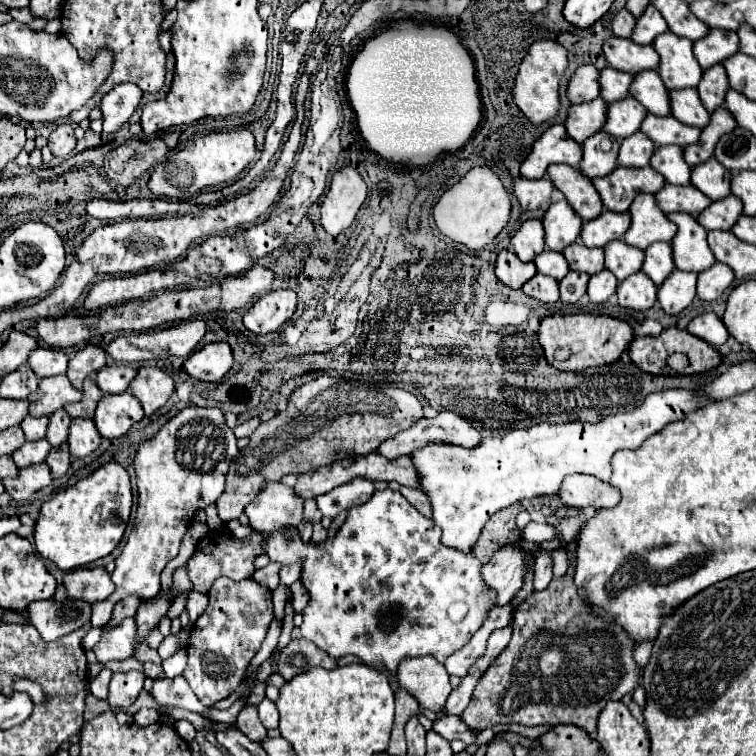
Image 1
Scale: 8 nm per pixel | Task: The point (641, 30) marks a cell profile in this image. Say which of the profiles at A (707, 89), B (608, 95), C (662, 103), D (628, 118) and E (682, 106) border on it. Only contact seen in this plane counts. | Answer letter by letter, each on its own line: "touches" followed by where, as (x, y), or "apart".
A: apart
B: apart
C: apart
D: apart
E: apart

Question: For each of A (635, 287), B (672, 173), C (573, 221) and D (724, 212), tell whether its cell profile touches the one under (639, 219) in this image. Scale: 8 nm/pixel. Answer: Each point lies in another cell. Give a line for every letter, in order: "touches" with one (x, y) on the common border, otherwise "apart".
A: apart
B: apart
C: apart
D: apart

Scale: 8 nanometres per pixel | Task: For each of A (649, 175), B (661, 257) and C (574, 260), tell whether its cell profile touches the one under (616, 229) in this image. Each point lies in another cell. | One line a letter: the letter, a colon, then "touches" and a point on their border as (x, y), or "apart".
A: touches (614, 210)
B: apart
C: touches (589, 246)

